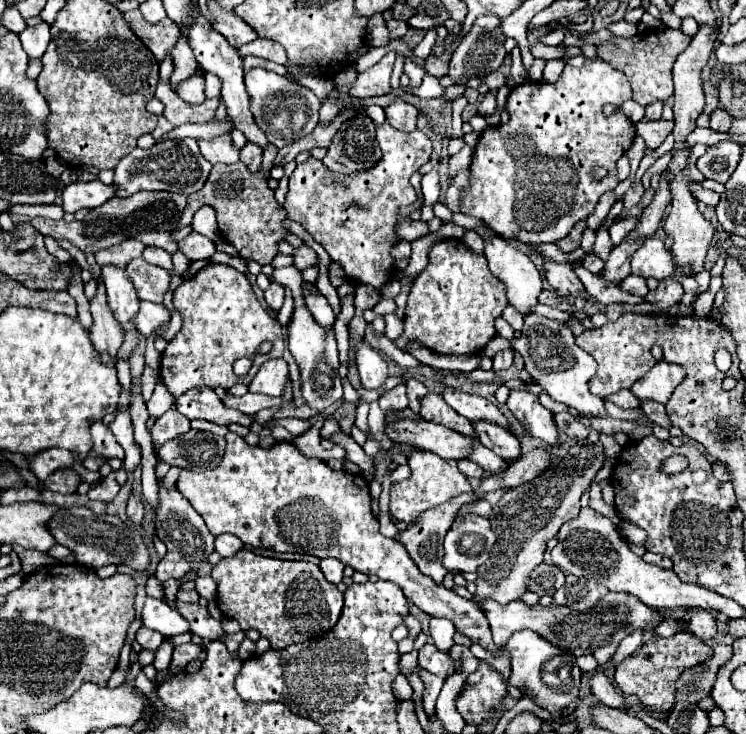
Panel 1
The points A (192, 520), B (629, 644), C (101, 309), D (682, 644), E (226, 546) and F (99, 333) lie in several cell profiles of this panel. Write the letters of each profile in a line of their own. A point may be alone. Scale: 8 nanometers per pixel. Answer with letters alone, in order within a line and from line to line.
A
B
C F
D
E

